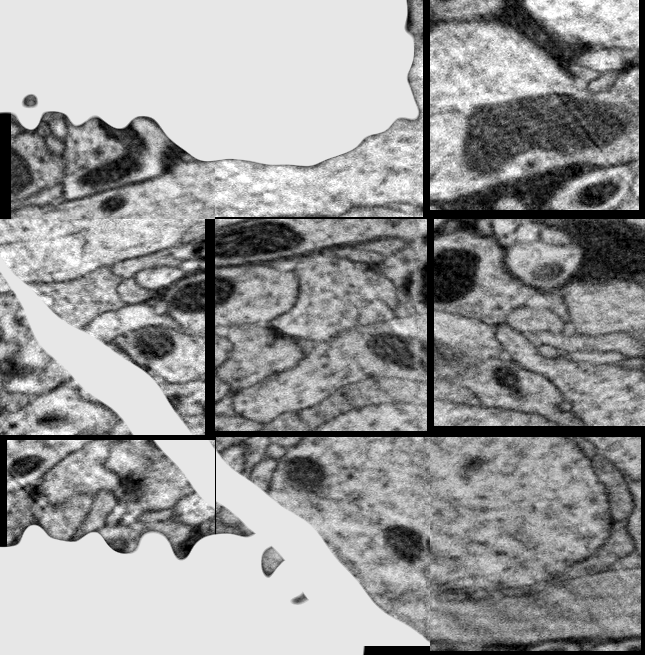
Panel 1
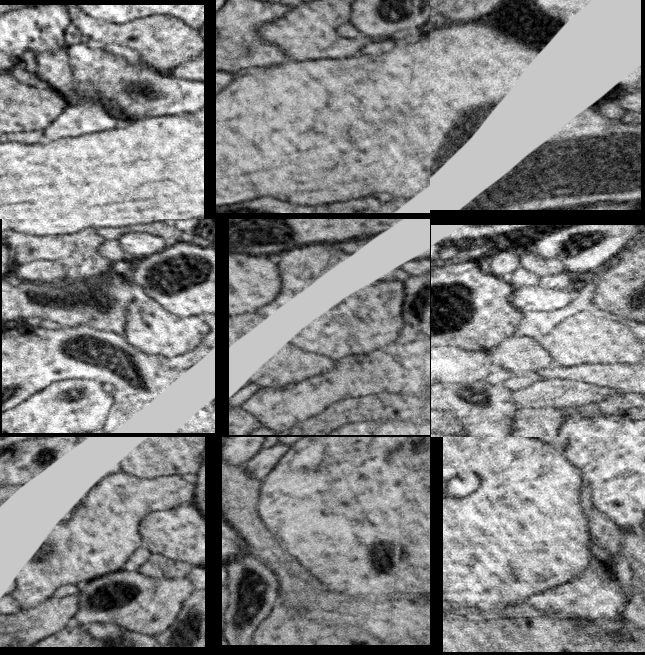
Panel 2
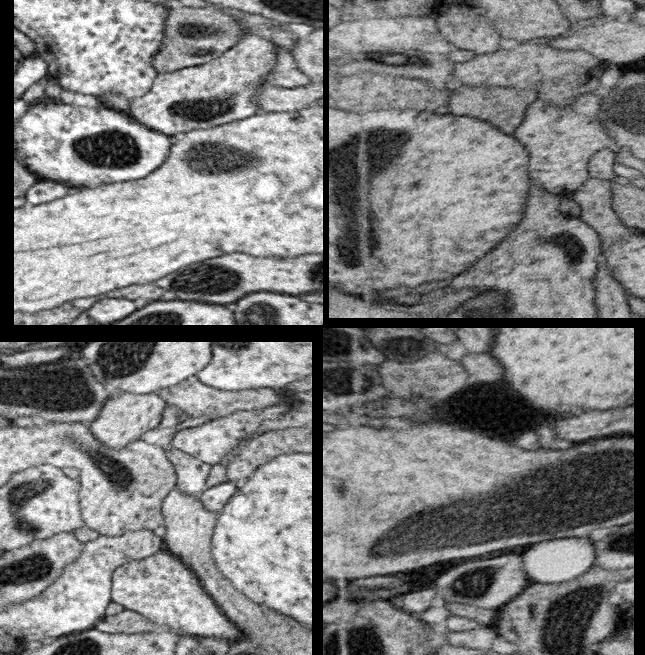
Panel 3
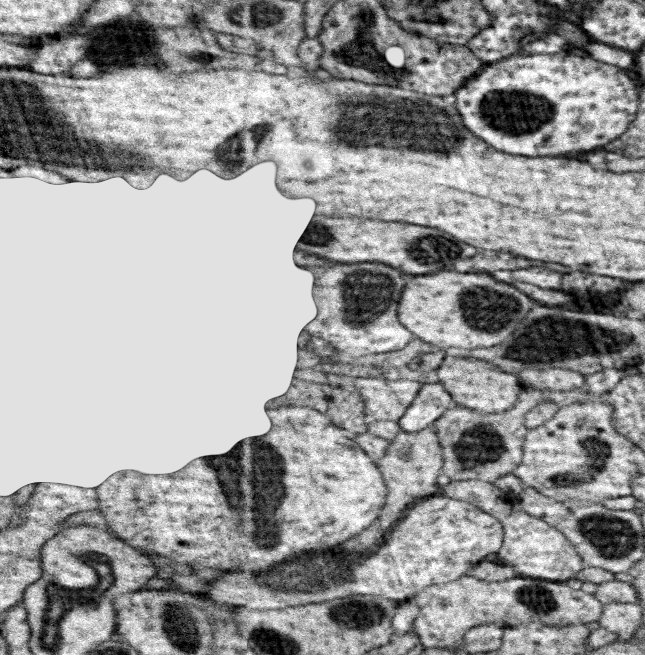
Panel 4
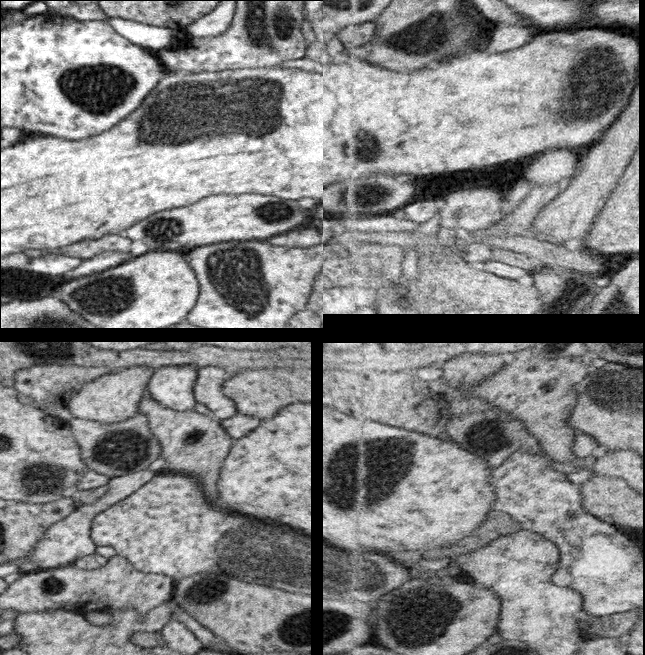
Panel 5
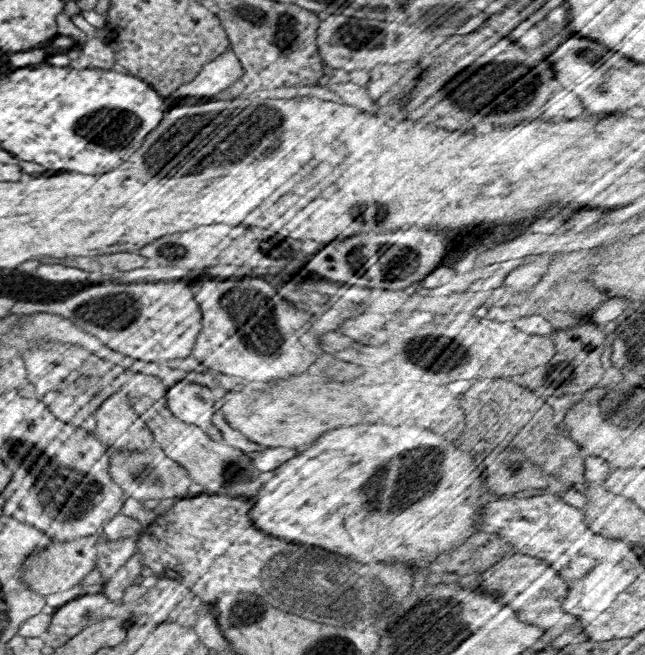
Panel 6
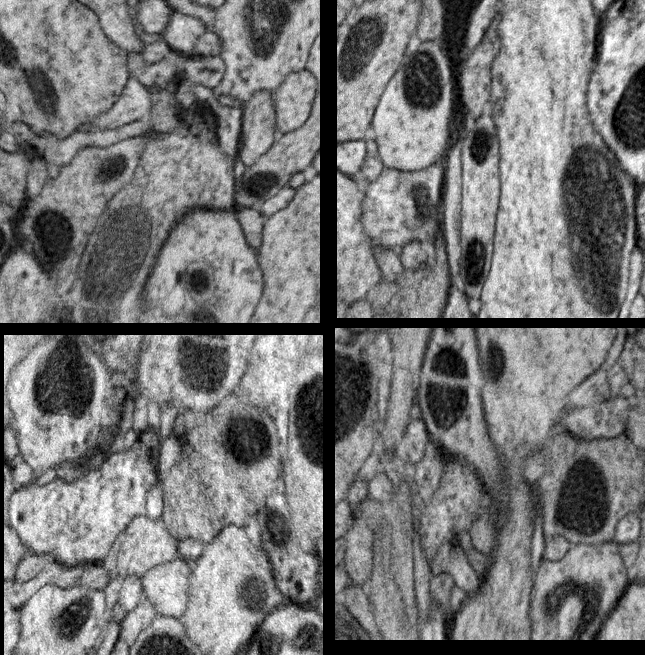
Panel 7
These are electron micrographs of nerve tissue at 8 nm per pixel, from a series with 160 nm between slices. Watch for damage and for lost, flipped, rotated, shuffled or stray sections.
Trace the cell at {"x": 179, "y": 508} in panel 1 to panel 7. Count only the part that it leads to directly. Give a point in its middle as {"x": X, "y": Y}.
{"x": 347, "y": 156}

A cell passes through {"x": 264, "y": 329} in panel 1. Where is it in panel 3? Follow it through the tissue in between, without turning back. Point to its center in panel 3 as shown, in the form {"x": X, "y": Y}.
{"x": 195, "y": 400}

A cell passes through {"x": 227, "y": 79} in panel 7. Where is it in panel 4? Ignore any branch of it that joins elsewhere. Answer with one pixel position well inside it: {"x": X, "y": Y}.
{"x": 578, "y": 455}

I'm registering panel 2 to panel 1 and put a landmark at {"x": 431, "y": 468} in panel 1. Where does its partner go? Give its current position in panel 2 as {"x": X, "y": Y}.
{"x": 417, "y": 478}

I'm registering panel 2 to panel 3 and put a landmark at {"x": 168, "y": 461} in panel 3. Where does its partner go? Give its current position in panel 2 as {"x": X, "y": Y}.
{"x": 238, "y": 418}

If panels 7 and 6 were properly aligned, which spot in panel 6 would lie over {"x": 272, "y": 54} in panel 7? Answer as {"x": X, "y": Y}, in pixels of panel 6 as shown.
{"x": 84, "y": 477}

